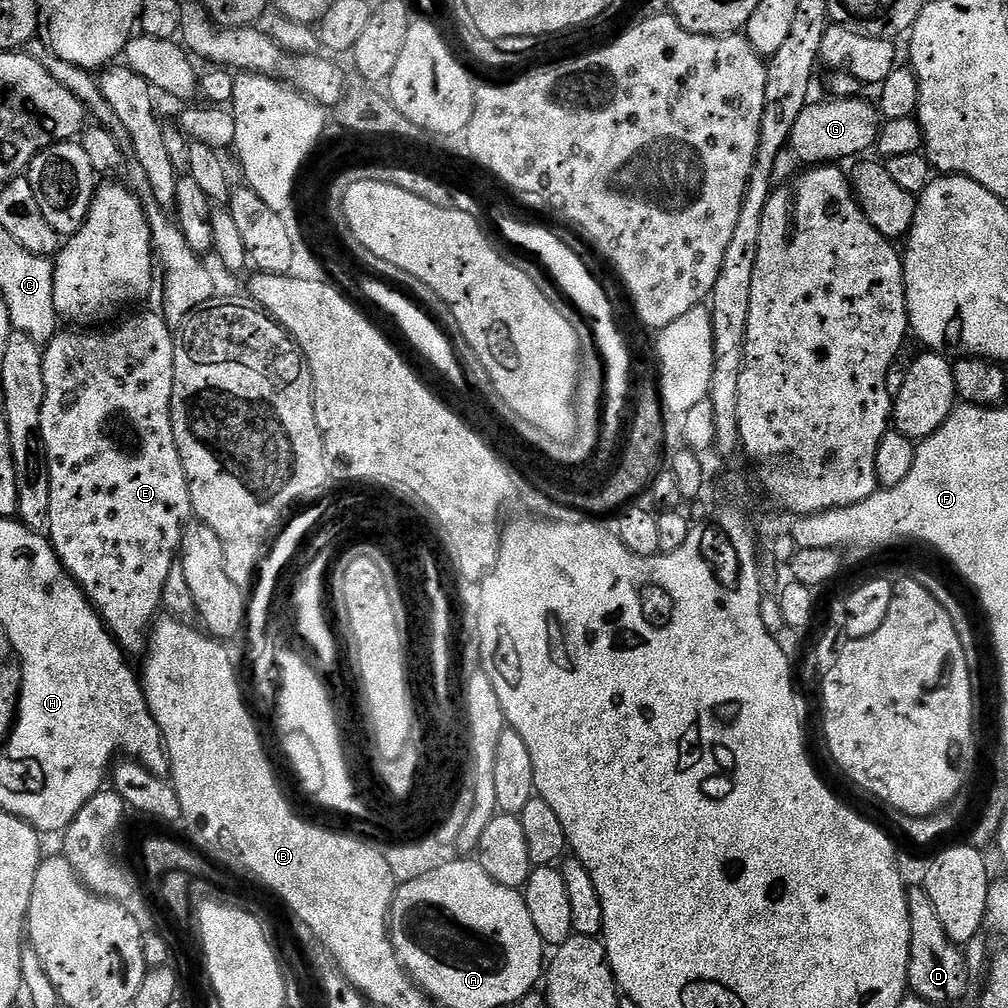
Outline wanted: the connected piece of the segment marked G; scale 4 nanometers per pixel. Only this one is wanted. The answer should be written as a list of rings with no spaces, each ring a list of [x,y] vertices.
[[[827,98],[821,104],[810,102],[798,114],[790,141],[790,151],[804,166],[832,166],[851,156],[863,157],[867,148],[875,145],[882,117],[875,103],[867,104],[867,99],[837,100]]]

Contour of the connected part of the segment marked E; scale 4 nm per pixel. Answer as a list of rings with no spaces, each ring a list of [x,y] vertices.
[[[159,311],[144,312],[141,316],[132,316],[125,324],[120,324],[117,328],[112,328],[109,332],[92,332],[96,330],[72,330],[76,332],[65,332],[60,330],[56,333],[51,341],[44,348],[44,377],[46,378],[46,398],[42,402],[42,434],[40,437],[44,439],[44,449],[48,455],[48,465],[50,466],[50,514],[48,515],[48,526],[46,535],[52,541],[52,549],[58,554],[58,558],[62,562],[62,566],[72,576],[73,580],[80,589],[86,594],[86,598],[92,603],[92,607],[100,614],[101,620],[108,628],[108,631],[116,637],[116,643],[125,650],[131,648],[145,647],[146,641],[150,635],[150,629],[153,627],[154,621],[157,619],[158,613],[163,605],[163,594],[166,590],[166,578],[170,578],[170,572],[178,560],[180,551],[180,543],[184,537],[184,530],[188,527],[193,519],[192,499],[190,498],[190,490],[188,489],[188,479],[184,473],[182,466],[182,458],[178,454],[178,446],[174,442],[174,426],[172,425],[172,395],[174,394],[174,354],[176,353],[176,340],[174,339],[173,329],[165,320]]]

